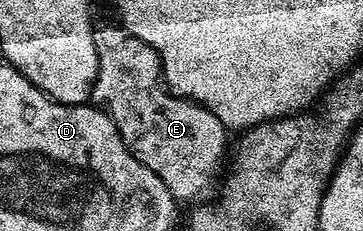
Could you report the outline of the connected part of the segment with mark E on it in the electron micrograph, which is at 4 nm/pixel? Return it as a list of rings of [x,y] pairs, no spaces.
[[[111,23],[105,24],[104,27],[96,26],[93,45],[97,49],[99,72],[91,90],[90,102],[107,113],[117,125],[133,157],[137,157],[141,165],[153,169],[153,173],[161,177],[161,181],[176,201],[195,199],[198,195],[209,194],[215,178],[217,183],[225,167],[224,159],[229,151],[227,128],[223,127],[221,121],[217,121],[217,117],[213,117],[213,113],[209,113],[209,109],[205,109],[200,103],[192,103],[180,99],[178,95],[172,95],[163,82],[163,66],[159,54],[149,45],[145,45],[145,41],[130,35],[126,27],[122,25],[114,27]]]

